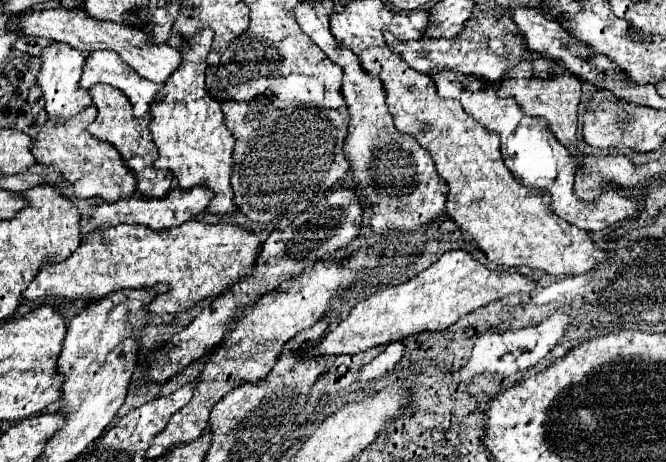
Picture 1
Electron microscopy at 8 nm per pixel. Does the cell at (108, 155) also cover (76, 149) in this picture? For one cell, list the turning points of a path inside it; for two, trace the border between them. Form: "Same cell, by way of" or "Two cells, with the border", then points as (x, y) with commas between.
Same cell, by way of (92, 154)

